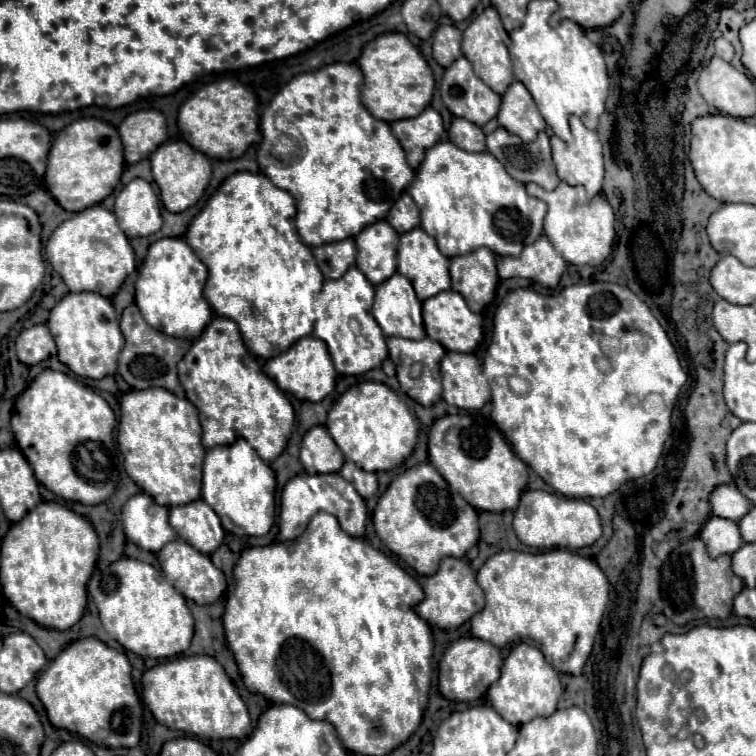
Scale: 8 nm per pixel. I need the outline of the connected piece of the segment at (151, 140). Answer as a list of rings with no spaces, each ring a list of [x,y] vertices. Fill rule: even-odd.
[[[138,110],[118,126],[124,158],[128,164],[148,158],[162,142],[166,142],[166,118],[158,110]]]

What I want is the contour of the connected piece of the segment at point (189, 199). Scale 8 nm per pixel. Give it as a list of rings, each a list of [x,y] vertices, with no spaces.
[[[174,140],[174,142],[162,144],[150,156],[150,162],[152,162],[154,182],[160,188],[160,198],[164,202],[166,210],[170,210],[170,212],[182,212],[188,206],[196,204],[210,182],[210,174],[212,174],[210,160],[206,156],[200,156],[200,152],[192,152],[192,148],[188,148],[188,144],[184,144],[184,140]]]

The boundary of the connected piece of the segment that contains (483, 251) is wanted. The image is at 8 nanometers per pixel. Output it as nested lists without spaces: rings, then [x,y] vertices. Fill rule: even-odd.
[[[478,248],[468,256],[450,260],[452,290],[460,292],[472,312],[482,312],[494,298],[498,286],[496,254],[490,248]]]

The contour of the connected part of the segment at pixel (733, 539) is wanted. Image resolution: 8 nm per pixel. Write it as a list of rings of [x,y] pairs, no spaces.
[[[712,516],[704,524],[700,538],[704,540],[708,554],[712,558],[716,558],[720,554],[734,554],[744,544],[738,524],[734,520],[724,520],[718,516]]]

